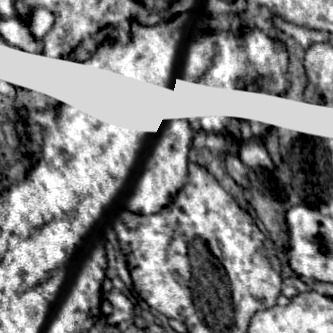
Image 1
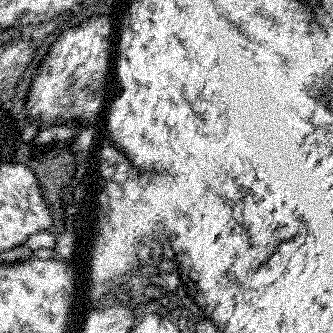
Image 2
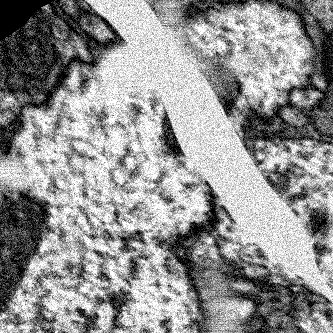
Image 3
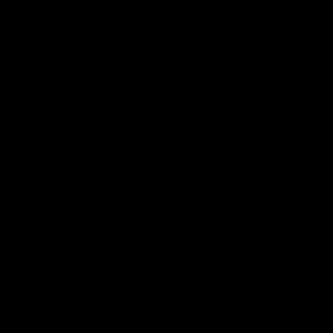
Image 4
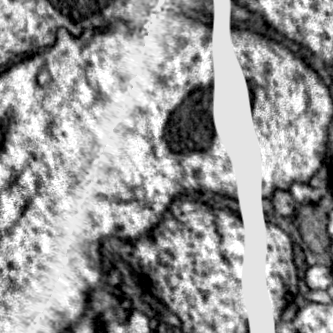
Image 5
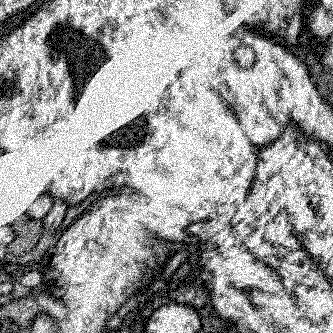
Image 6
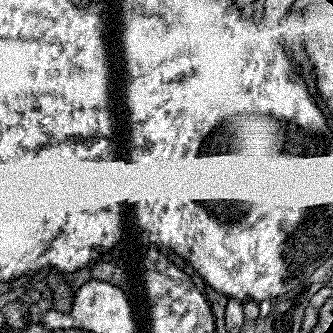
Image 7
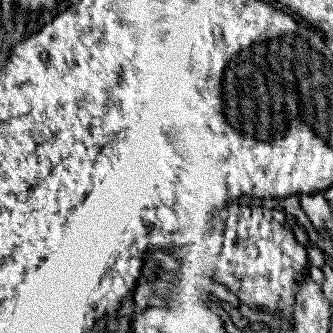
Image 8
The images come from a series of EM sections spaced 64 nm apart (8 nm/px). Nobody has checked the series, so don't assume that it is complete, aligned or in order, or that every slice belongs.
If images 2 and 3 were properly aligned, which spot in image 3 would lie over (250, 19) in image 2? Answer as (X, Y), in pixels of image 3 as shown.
(46, 152)

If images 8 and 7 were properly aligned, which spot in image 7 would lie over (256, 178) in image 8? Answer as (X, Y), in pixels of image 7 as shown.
(191, 248)

